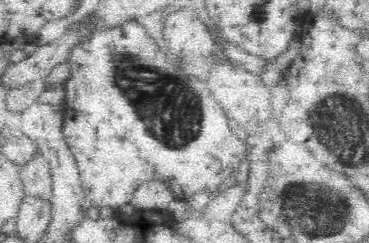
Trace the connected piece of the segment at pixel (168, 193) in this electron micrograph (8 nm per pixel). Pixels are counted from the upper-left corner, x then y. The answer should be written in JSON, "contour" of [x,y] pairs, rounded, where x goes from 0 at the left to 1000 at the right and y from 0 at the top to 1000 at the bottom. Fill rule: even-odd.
{"contour":[[[417,741],[385,753],[355,798],[347,860],[393,860],[404,868],[442,868],[458,860],[469,823],[477,819],[469,778],[450,749]]]}

